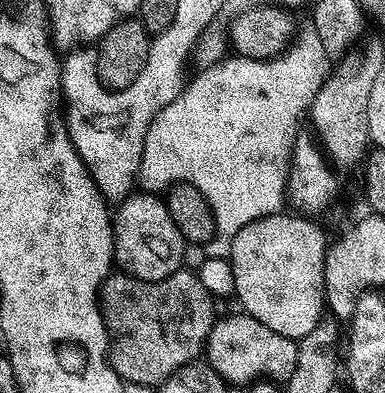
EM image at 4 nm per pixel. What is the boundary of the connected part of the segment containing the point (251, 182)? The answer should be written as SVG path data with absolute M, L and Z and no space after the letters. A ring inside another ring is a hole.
M307 27L307 30L300 32L298 36L292 40L289 48L282 55L266 60L259 60L256 57L249 57L243 60L231 59L224 60L218 65L200 68L195 78L188 80L184 84L183 90L177 95L177 99L173 99L173 103L166 105L158 115L153 119L153 123L149 127L149 131L145 135L145 147L141 155L141 163L139 164L139 172L137 181L144 190L147 191L163 191L168 187L177 184L179 181L189 183L193 187L197 187L197 191L201 191L201 195L205 195L205 199L209 203L209 207L213 211L215 219L215 237L211 240L209 249L212 254L223 255L228 252L234 236L246 224L253 223L266 216L269 211L267 201L283 201L287 192L287 170L290 166L293 156L293 150L296 148L295 136L299 133L299 120L304 120L305 114L310 110L313 99L317 95L317 91L326 81L329 72L329 55L325 51L325 47L321 43L321 39L316 35L314 28Z

